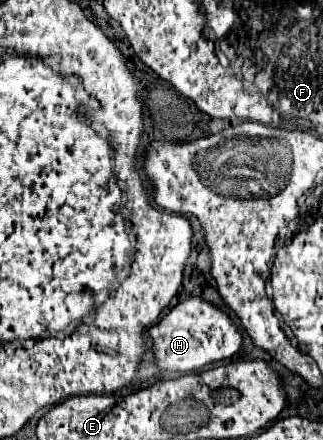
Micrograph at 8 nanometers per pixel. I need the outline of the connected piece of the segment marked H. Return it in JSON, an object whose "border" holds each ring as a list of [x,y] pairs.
{"border":[[[191,297],[187,301],[177,303],[159,323],[149,327],[149,337],[153,341],[157,367],[163,371],[177,373],[197,371],[205,365],[229,359],[241,347],[241,335],[233,321],[201,297]]]}

